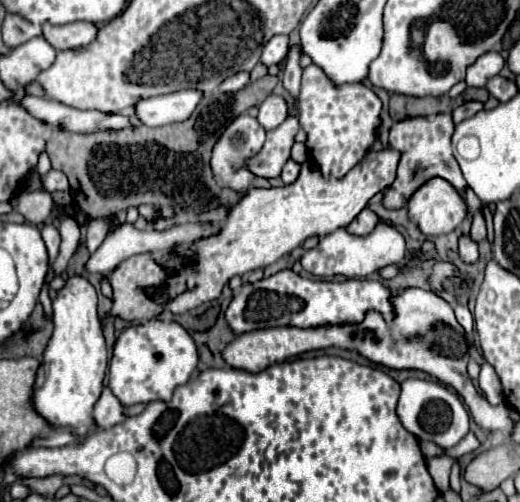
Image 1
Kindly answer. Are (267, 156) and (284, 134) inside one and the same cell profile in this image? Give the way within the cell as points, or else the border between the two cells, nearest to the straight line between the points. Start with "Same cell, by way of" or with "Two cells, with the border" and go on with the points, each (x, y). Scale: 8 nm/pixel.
Same cell, by way of (271, 146)

